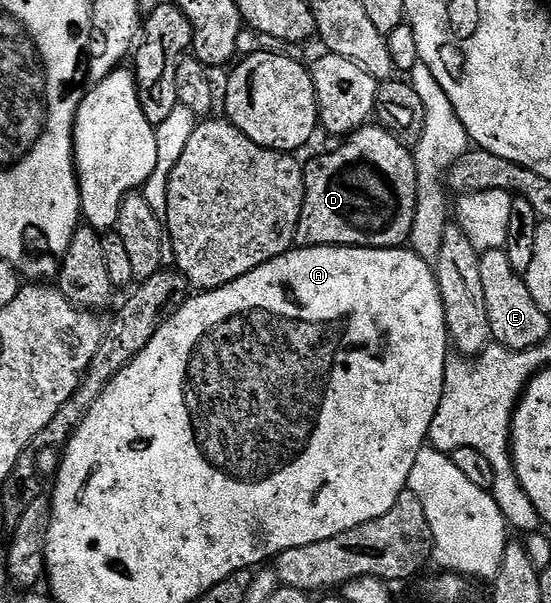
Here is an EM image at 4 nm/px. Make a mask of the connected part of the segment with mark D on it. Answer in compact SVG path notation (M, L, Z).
M364 125L358 131L346 136L336 151L309 162L303 168L303 212L297 225L295 247L401 247L410 240L413 229L413 213L417 209L417 169L412 148L397 141L385 128L378 125Z

